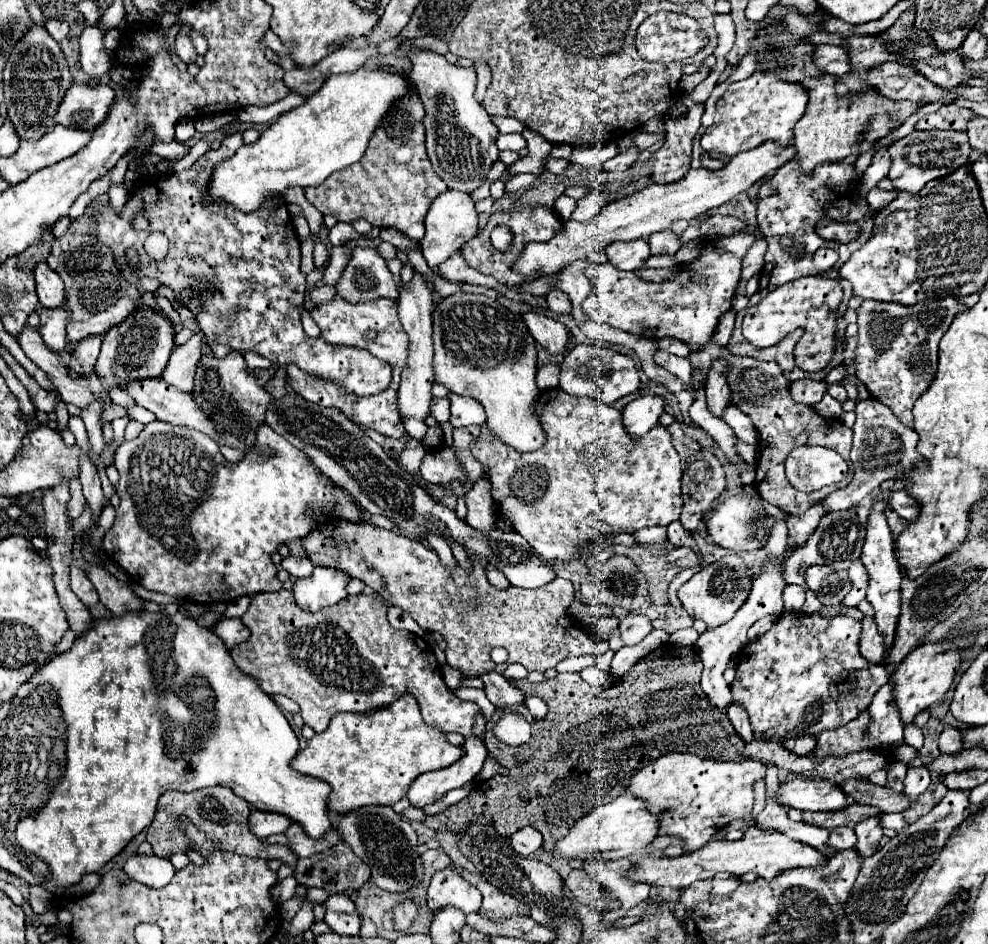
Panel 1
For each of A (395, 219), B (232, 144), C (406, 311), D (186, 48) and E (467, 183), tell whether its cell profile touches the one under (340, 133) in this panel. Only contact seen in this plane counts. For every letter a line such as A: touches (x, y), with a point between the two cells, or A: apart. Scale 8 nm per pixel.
A: touches (366, 147)
B: touches (235, 152)
C: apart
D: apart
E: touches (411, 81)

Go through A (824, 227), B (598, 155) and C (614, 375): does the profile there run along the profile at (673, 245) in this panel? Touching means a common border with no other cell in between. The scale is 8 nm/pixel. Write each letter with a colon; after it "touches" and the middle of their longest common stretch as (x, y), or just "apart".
A: apart
B: apart
C: apart

